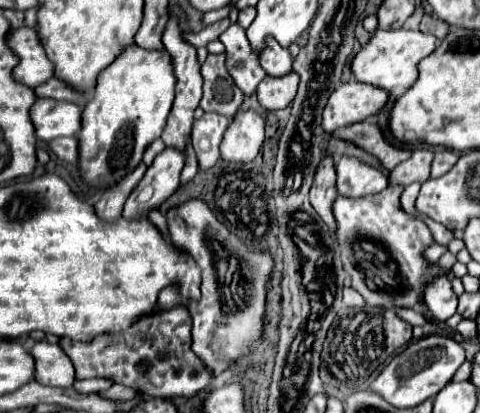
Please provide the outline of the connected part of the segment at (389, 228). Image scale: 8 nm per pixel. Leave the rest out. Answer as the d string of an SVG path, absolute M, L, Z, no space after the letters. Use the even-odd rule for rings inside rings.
M393 184L379 194L371 194L365 198L339 196L333 202L333 214L337 220L335 244L339 246L343 268L351 276L353 288L365 298L367 304L373 304L373 306L413 306L413 308L417 308L419 302L423 302L425 288L433 282L433 278L449 272L449 270L441 268L439 264L425 260L423 252L433 244L433 236L431 236L429 228L425 226L425 222L415 220L409 214L405 214L405 210L401 208L401 202L399 202L401 192L403 192L403 186ZM357 238L381 238L381 242L385 242L385 246L389 246L389 254L393 254L393 258L397 258L397 262L401 262L401 278L405 278L405 290L401 290L401 294L397 294L397 298L385 298L385 294L373 294L373 290L365 290L365 282L361 282L361 274L357 274L357 262L353 262L353 254L349 254L349 246L353 246L353 240L357 240Z

